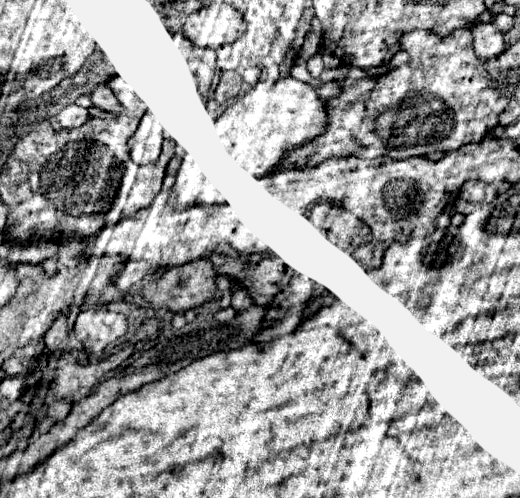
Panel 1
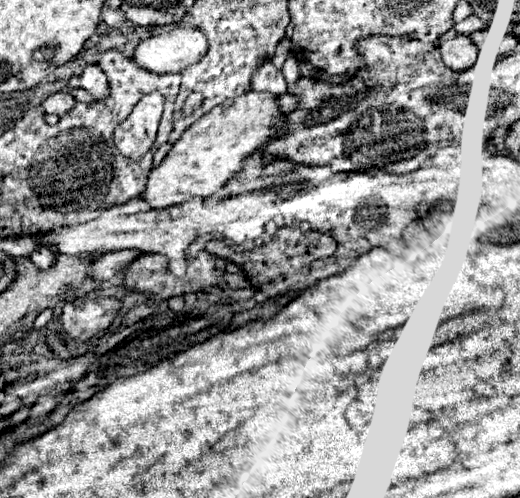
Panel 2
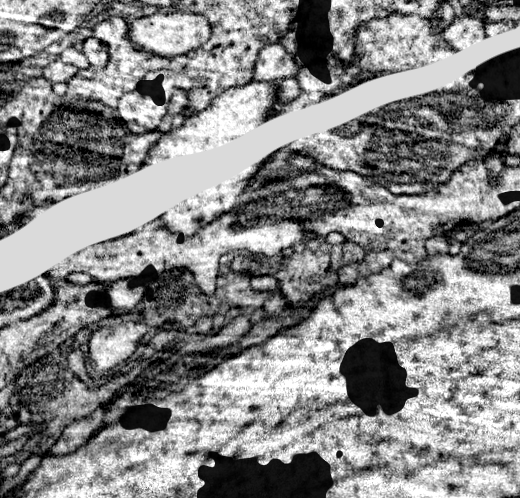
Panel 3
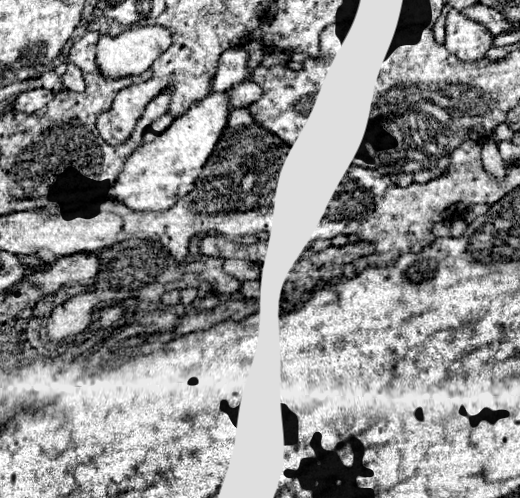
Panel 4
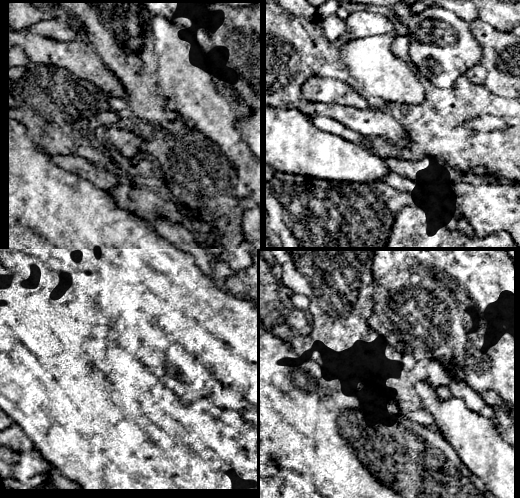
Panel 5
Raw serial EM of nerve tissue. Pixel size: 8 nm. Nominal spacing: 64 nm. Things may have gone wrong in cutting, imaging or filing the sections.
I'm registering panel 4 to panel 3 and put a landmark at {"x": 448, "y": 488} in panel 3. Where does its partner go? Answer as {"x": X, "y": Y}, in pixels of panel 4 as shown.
{"x": 477, "y": 478}

